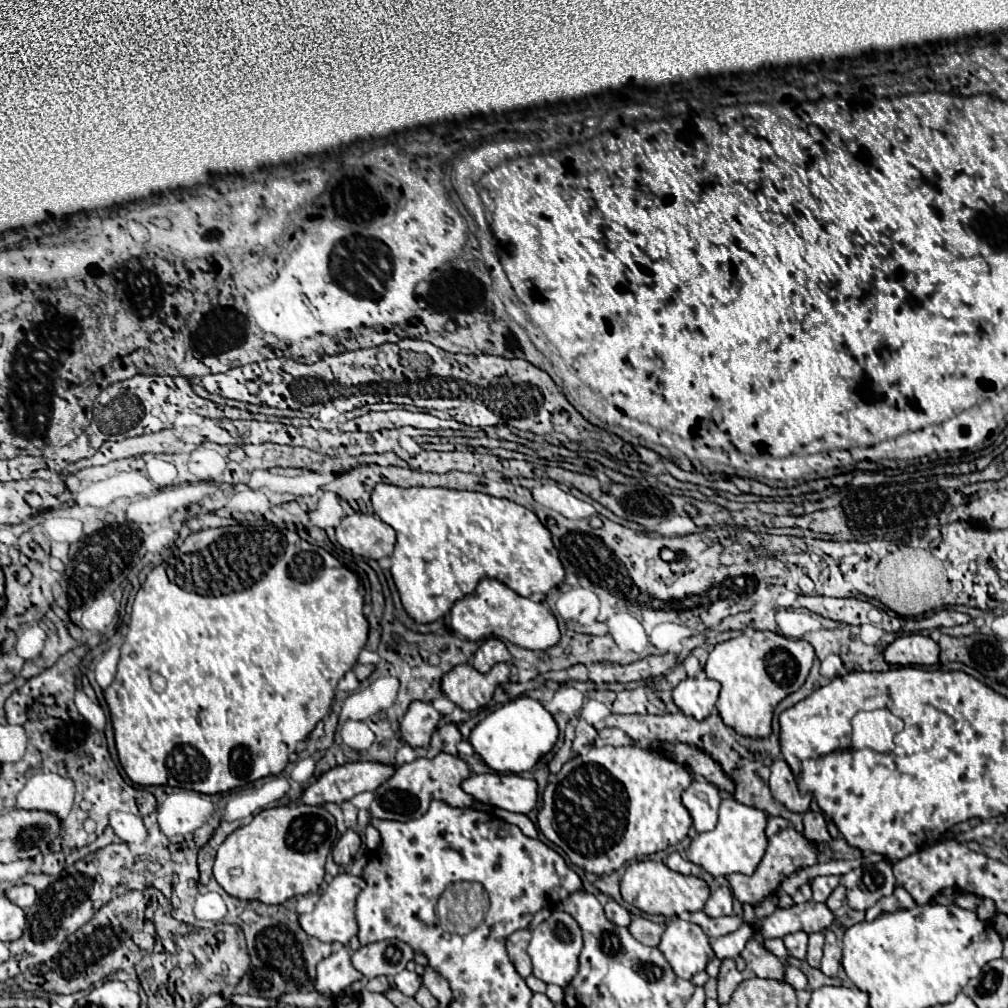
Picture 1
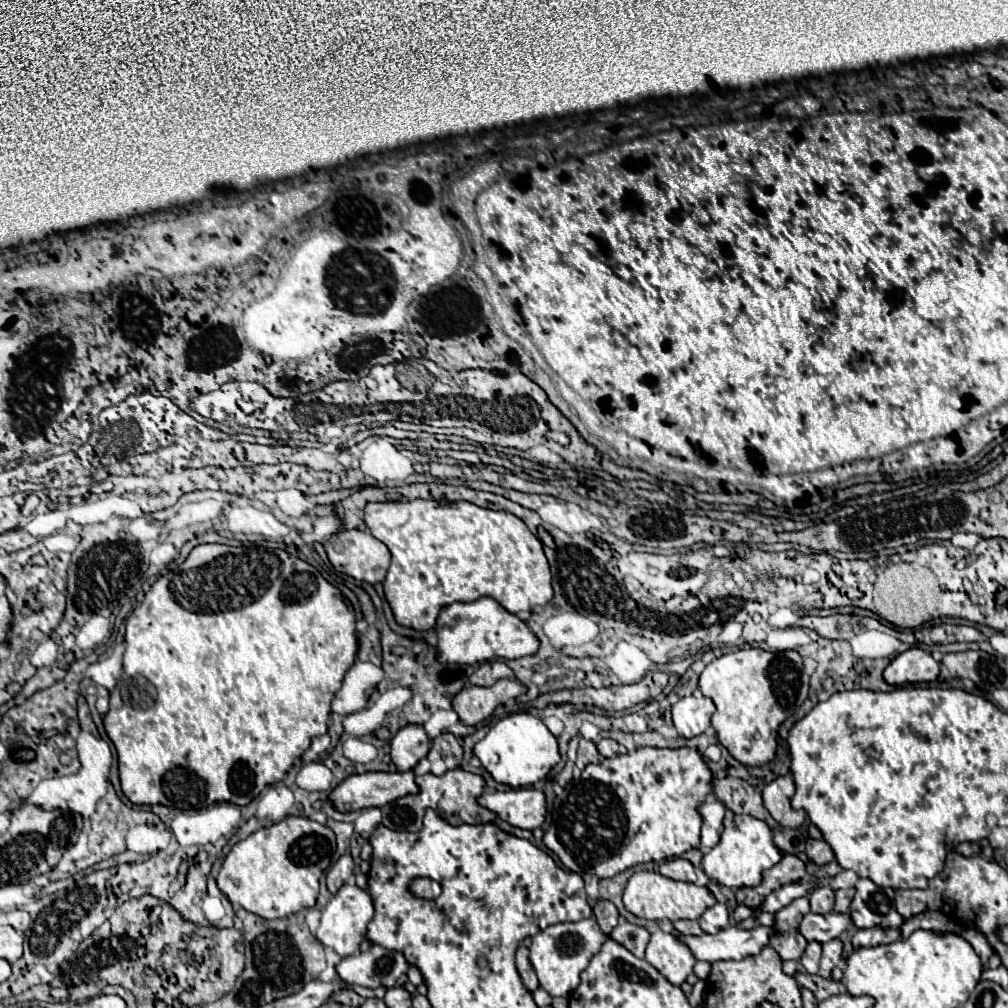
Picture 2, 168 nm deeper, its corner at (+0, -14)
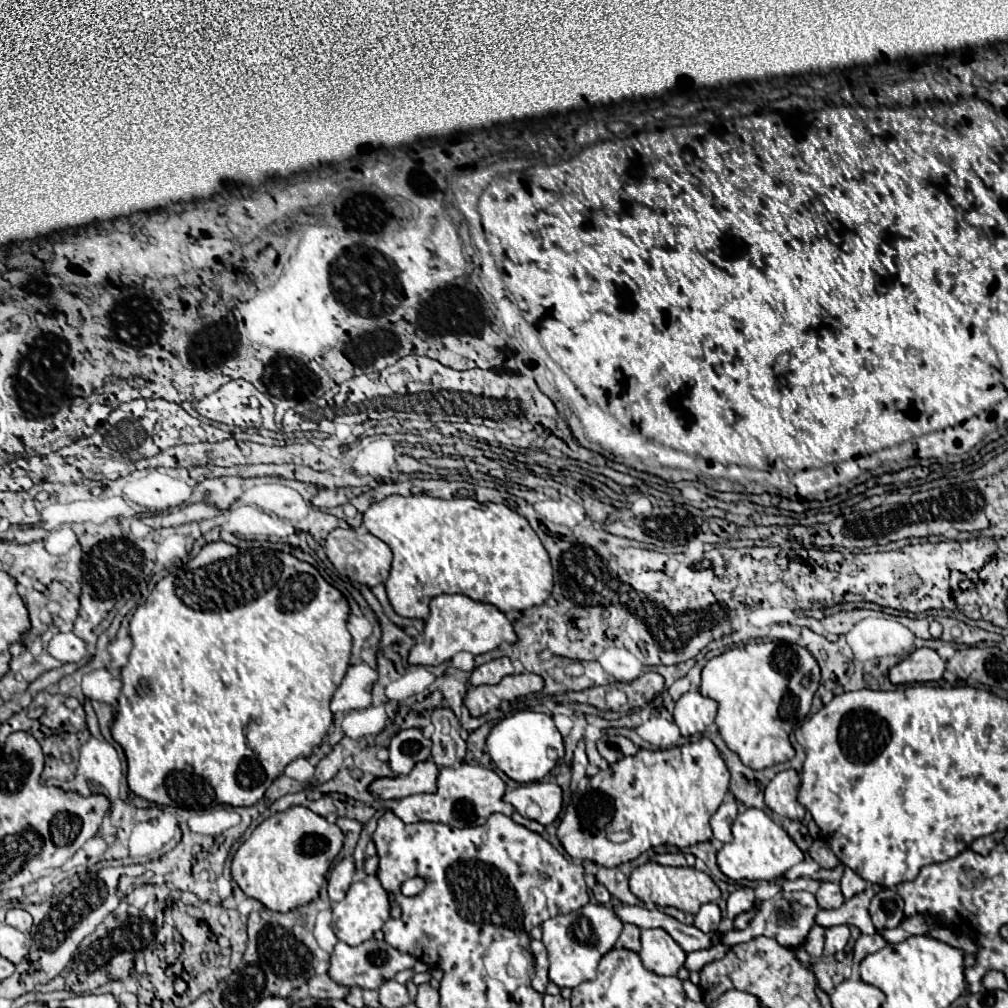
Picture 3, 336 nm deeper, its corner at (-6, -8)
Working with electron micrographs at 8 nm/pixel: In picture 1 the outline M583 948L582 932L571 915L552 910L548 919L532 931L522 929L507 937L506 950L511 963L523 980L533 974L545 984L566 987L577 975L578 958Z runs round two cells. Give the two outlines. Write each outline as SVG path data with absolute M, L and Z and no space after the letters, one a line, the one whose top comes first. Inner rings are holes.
M552 910L548 919L532 930L527 953L531 958L532 974L545 984L566 987L577 975L578 958L583 948L582 932L571 915Z
M522 929L511 933L506 942L509 959L523 980L532 974L531 958L527 953L531 936L532 931Z

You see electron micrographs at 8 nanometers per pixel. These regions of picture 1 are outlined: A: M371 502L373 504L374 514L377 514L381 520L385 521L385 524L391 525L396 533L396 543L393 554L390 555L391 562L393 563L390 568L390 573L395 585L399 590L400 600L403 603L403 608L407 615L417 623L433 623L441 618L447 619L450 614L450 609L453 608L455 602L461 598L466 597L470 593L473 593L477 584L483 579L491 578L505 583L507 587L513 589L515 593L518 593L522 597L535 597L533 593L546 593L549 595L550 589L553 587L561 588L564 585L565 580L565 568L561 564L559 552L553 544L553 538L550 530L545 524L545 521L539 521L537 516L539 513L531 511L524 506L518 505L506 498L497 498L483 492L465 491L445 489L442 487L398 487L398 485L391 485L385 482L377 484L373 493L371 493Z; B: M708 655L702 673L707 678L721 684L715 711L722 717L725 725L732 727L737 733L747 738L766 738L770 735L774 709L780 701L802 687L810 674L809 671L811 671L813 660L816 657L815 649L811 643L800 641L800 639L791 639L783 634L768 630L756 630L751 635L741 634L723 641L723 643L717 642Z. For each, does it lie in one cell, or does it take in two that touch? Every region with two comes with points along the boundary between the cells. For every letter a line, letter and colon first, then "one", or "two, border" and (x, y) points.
A: one
B: one

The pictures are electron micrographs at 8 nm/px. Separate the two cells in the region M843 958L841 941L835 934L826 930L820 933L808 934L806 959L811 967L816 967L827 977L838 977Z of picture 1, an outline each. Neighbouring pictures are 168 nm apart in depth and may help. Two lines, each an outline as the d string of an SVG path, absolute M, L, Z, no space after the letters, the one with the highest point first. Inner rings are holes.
M826 930L824 933L823 958L818 969L827 977L838 977L837 972L842 966L841 960L843 958L841 941L838 941L838 938L830 930Z
M824 932L808 934L807 954L804 961L807 961L811 967L820 967L820 963L823 958L824 941Z

